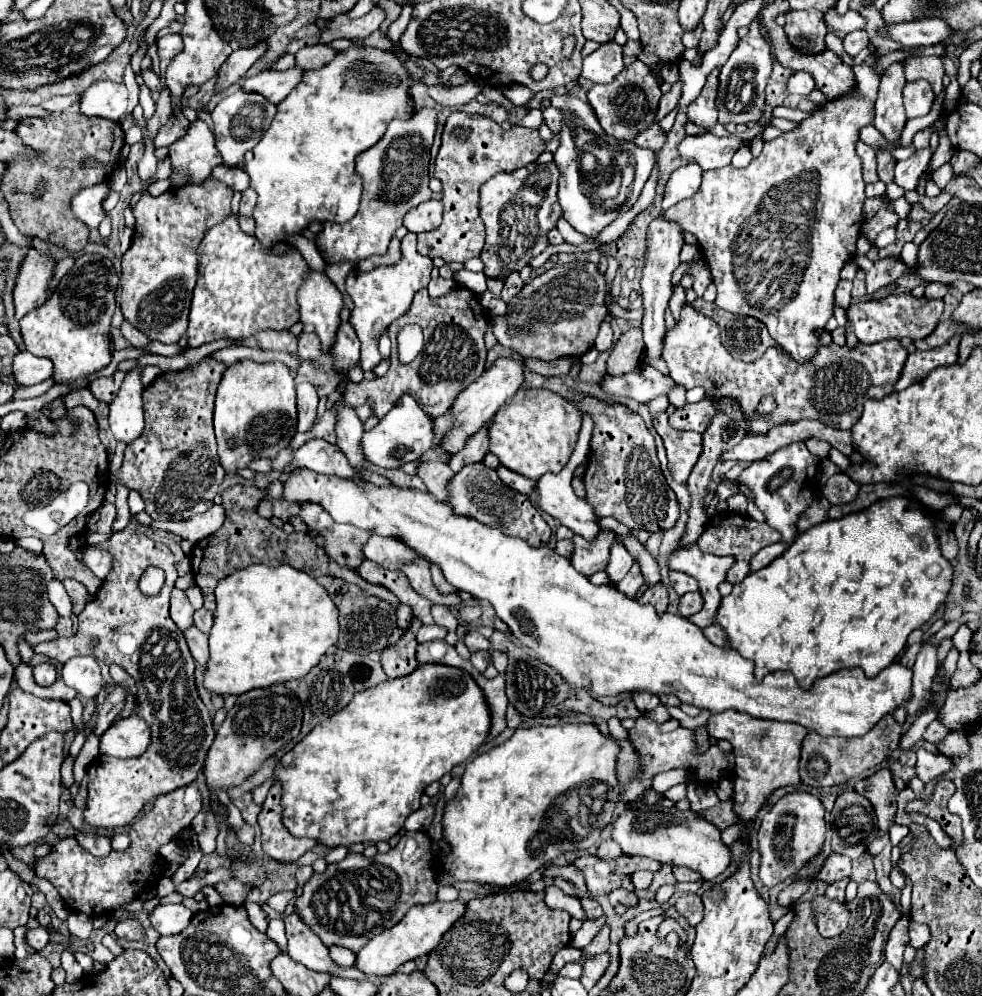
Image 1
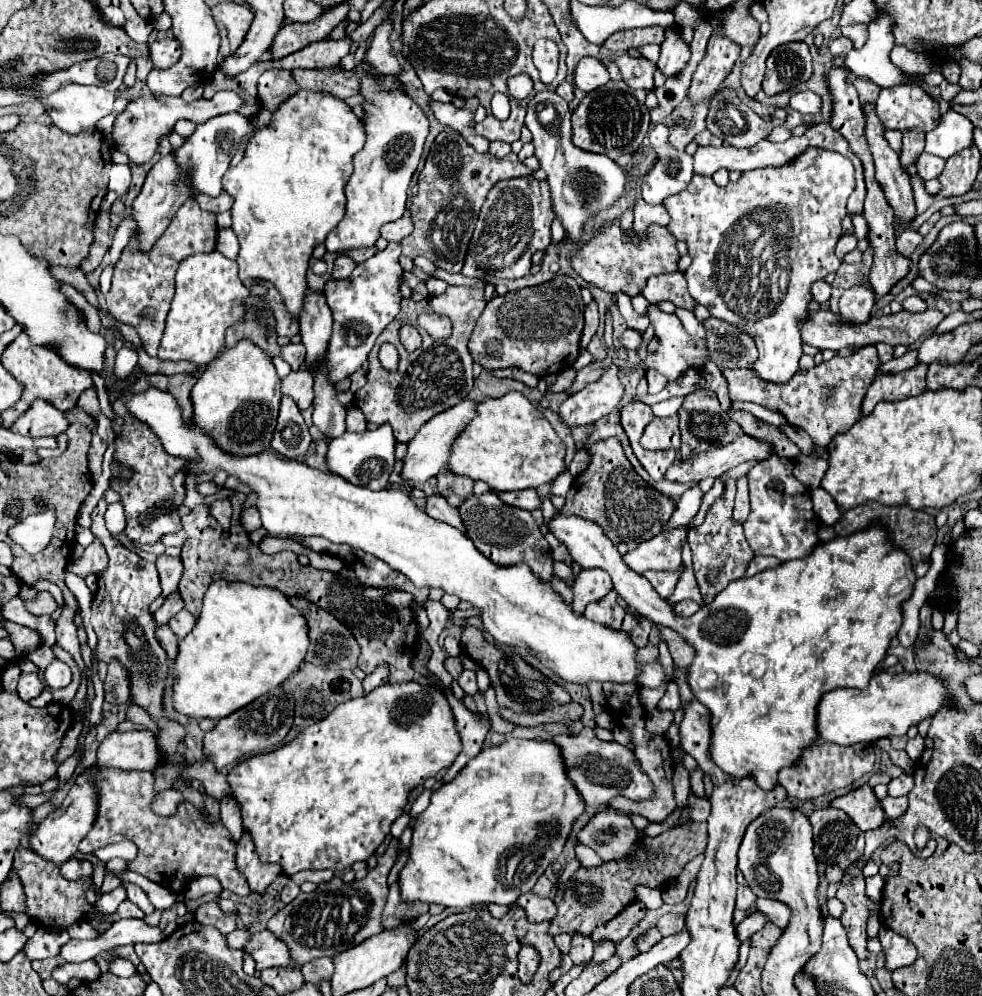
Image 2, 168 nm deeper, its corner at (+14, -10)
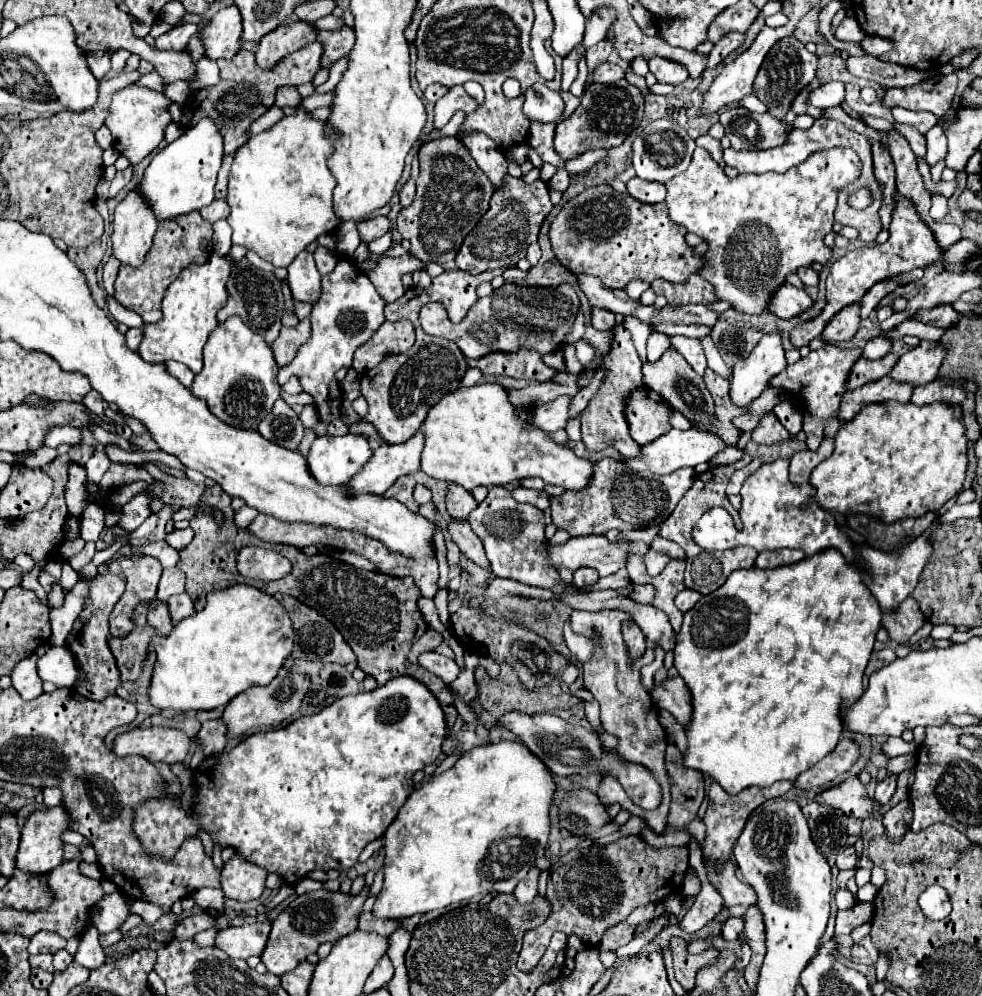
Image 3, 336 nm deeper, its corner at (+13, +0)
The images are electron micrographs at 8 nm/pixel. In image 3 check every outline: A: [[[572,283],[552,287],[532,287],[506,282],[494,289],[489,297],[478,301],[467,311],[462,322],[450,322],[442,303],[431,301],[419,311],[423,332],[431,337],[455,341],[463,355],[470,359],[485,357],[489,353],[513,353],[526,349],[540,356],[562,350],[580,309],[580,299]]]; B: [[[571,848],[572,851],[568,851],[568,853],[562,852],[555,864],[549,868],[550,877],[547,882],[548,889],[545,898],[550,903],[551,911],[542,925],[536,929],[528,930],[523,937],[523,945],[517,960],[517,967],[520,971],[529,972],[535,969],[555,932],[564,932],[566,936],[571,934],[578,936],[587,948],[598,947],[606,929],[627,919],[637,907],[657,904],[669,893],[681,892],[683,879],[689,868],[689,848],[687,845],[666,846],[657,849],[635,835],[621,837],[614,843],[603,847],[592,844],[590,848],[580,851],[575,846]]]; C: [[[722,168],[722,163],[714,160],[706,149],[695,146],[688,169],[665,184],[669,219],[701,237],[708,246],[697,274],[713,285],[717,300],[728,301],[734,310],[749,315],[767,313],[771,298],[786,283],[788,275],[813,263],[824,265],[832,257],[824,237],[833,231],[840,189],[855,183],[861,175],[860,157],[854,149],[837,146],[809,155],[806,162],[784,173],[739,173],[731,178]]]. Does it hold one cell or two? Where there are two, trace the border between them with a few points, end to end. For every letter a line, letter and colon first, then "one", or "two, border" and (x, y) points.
A: one
B: one
C: one

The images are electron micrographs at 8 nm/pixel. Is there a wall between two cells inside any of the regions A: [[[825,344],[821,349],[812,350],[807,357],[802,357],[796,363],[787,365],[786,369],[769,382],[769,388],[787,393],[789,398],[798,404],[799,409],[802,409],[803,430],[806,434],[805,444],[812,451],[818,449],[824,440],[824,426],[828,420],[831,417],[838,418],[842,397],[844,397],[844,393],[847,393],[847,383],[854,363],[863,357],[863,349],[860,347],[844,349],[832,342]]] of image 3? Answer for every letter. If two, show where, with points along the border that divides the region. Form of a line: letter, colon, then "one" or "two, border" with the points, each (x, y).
A: one

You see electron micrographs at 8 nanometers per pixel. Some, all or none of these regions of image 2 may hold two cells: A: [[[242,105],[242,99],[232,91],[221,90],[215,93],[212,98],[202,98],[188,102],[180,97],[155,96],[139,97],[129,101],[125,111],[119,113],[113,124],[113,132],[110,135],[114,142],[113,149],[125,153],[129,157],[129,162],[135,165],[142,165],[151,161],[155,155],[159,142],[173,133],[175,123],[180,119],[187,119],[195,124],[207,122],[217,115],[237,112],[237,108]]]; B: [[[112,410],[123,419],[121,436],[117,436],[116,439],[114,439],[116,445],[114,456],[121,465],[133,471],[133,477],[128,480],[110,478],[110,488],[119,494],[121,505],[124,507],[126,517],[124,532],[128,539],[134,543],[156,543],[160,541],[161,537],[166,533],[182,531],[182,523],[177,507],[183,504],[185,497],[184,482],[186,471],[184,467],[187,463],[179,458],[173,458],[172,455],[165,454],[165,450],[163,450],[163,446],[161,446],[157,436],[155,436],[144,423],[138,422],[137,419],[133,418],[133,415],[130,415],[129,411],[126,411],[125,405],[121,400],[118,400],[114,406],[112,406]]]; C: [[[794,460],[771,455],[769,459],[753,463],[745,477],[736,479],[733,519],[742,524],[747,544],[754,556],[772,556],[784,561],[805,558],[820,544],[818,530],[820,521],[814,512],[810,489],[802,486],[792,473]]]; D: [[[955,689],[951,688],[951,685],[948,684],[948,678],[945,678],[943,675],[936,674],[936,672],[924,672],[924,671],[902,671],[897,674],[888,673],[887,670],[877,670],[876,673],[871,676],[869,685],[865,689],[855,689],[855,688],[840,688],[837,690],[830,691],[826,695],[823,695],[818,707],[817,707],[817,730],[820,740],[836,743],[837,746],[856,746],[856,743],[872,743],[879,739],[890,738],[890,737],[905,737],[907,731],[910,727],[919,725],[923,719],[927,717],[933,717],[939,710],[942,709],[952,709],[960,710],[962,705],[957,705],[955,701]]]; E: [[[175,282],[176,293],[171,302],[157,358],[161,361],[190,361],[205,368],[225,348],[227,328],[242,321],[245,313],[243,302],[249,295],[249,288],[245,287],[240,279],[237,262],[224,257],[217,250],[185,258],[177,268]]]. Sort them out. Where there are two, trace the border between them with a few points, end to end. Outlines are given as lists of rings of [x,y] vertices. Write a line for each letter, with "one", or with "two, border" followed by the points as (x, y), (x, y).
A: one
B: one
C: two, border (747, 476), (749, 512), (741, 523)
D: one
E: one

